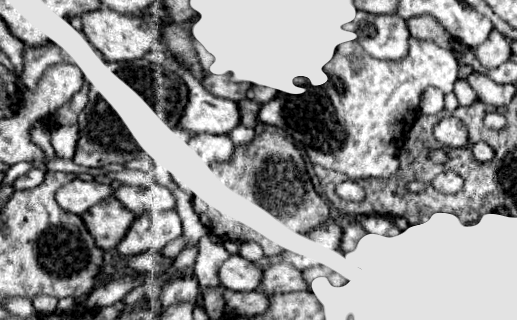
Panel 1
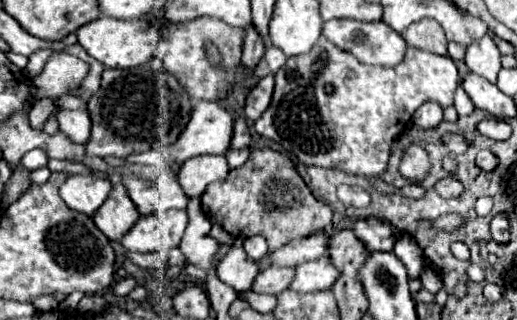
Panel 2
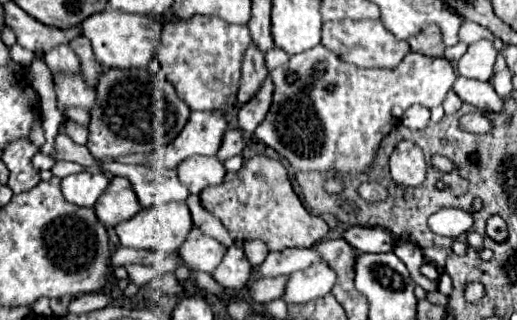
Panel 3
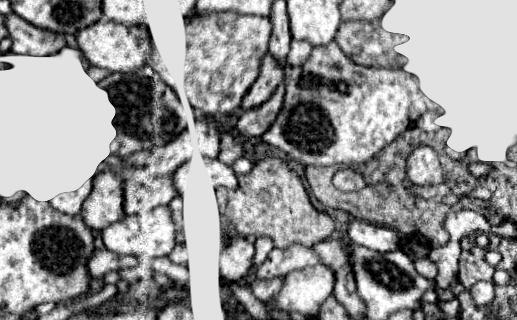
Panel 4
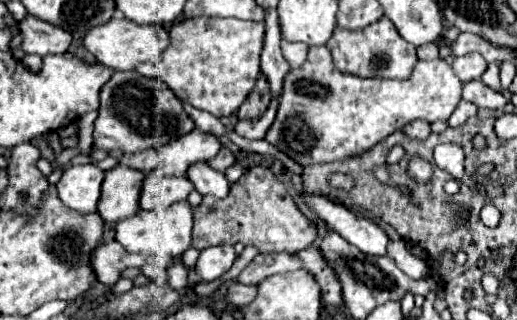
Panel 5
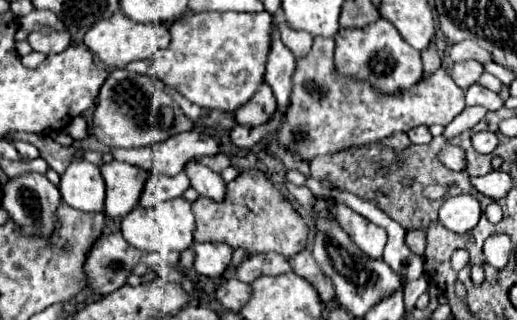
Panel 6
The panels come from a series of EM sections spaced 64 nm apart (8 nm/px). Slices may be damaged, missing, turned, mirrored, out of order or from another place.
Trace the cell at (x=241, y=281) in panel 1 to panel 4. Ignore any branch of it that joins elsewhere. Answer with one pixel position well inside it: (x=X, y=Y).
(x=238, y=260)

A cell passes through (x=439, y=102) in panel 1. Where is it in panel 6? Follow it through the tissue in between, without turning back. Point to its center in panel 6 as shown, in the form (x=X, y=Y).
(x=420, y=136)

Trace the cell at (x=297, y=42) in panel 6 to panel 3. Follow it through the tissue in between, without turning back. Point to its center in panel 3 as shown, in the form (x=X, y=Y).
(x=276, y=57)

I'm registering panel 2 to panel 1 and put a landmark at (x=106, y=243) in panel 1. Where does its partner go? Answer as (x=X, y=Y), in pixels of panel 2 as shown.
(x=115, y=241)

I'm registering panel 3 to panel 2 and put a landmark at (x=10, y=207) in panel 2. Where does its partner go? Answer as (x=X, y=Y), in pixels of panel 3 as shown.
(x=11, y=200)

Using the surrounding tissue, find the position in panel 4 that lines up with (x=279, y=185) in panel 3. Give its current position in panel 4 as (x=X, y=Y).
(x=291, y=181)

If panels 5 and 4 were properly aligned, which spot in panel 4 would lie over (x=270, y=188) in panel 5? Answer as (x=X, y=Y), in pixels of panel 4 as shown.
(x=280, y=185)

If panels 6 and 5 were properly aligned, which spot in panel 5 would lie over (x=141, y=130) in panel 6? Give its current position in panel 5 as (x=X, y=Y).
(x=146, y=135)

